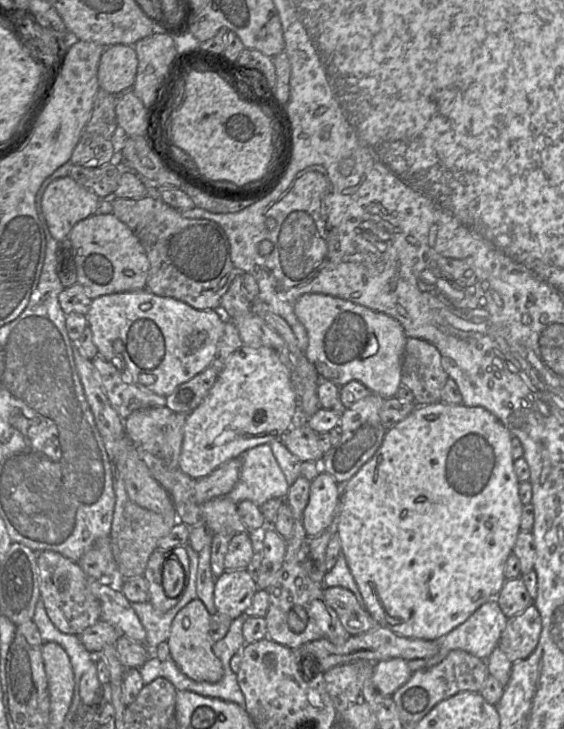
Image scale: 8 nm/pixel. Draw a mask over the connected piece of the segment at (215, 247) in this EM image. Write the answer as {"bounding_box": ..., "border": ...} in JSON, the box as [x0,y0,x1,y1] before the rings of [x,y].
{"bounding_box":[112,196,238,310],"border":[[[160,196],[141,199],[112,197],[113,214],[125,223],[144,247],[149,272],[146,288],[162,297],[173,297],[198,310],[219,310],[221,299],[238,272],[230,258],[224,230],[208,219],[186,218]]]}

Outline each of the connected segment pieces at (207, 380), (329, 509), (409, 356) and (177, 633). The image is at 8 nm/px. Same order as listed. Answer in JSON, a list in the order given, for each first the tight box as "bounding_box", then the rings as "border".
[{"bounding_box":[165,365,219,413],"border":[[[210,365],[194,378],[179,385],[166,397],[165,407],[175,413],[191,413],[208,395],[219,373]]]},{"bounding_box":[303,471,341,537],"border":[[[321,471],[311,481],[310,496],[303,512],[303,525],[309,537],[316,537],[332,523],[341,495],[341,484]]]},{"bounding_box":[401,338,449,406],"border":[[[407,338],[402,363],[401,385],[408,387],[414,395],[417,406],[429,405],[441,401],[441,392],[449,379],[442,366],[439,350],[428,341]]]},{"bounding_box":[167,598,224,683],"border":[[[198,598],[193,599],[173,619],[167,644],[171,659],[183,674],[197,682],[217,683],[223,678],[224,669],[212,650],[210,617],[204,603]]]}]

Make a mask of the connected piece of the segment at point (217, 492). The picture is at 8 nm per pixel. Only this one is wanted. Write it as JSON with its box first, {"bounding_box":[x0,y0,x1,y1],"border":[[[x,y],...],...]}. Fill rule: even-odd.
{"bounding_box":[195,458,241,504],"border":[[[235,458],[222,464],[209,475],[195,480],[195,501],[201,504],[228,495],[239,479],[240,469],[241,459]]]}

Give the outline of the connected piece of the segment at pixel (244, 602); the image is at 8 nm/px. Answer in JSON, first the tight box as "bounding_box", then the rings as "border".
{"bounding_box":[215,569,258,620],"border":[[[246,569],[225,571],[215,581],[215,608],[219,614],[234,620],[245,614],[258,589],[256,581]]]}

